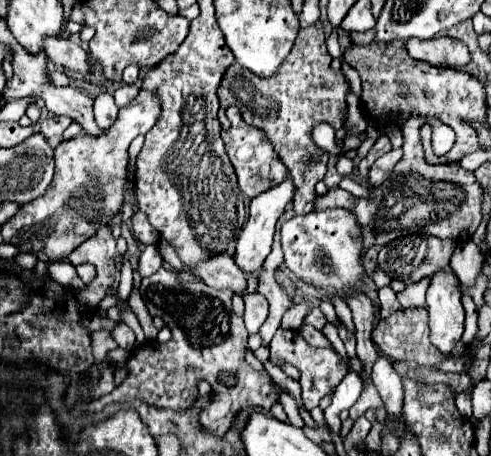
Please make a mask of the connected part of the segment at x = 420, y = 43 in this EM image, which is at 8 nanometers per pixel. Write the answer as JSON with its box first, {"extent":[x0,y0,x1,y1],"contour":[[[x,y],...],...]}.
{"extent":[405,36,471,68],"contour":[[[437,36],[431,40],[411,38],[405,42],[405,48],[411,58],[431,62],[433,66],[463,68],[471,60],[467,46],[455,38],[449,38],[449,36]]]}

